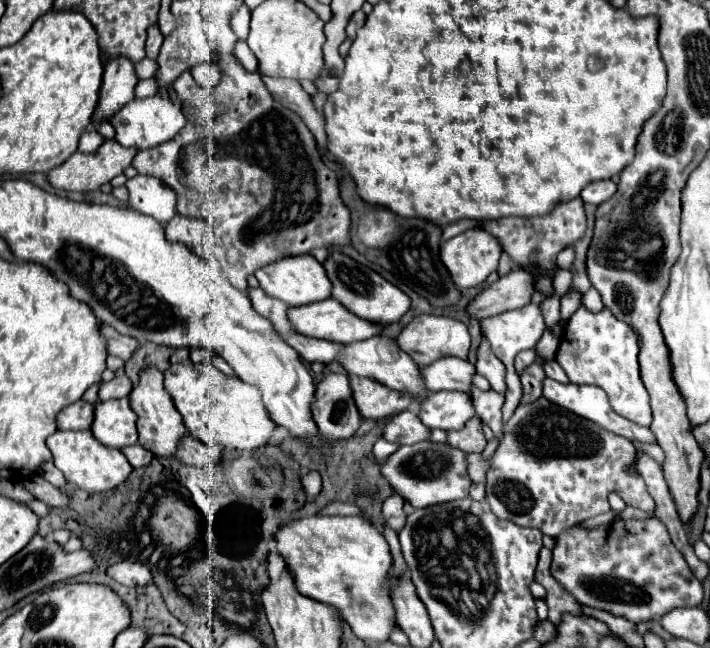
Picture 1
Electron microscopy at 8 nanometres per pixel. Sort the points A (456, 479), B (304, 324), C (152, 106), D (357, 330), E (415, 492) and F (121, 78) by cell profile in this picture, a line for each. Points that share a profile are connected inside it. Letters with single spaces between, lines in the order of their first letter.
A E
B D
C
F

